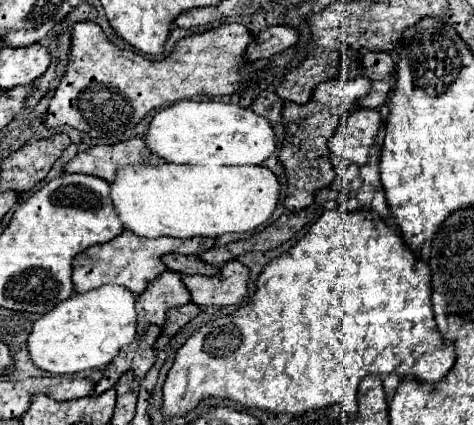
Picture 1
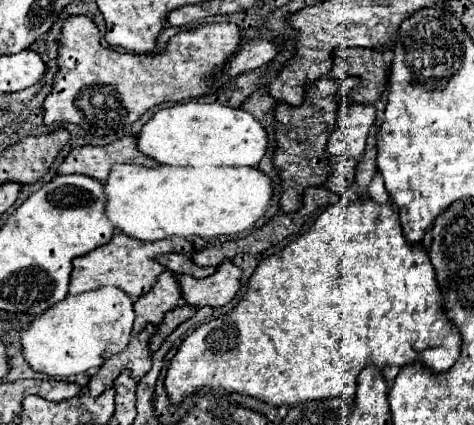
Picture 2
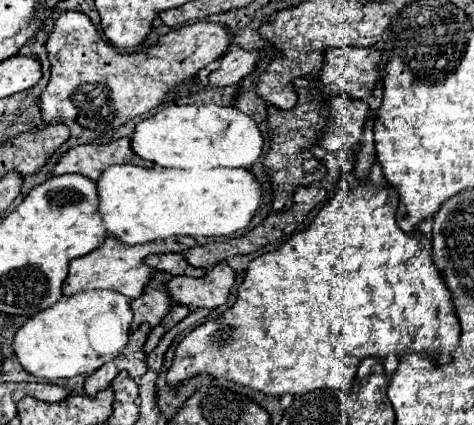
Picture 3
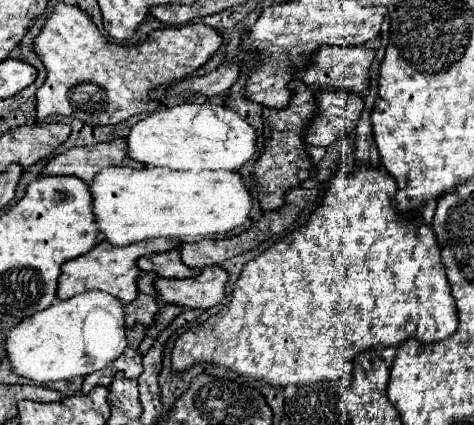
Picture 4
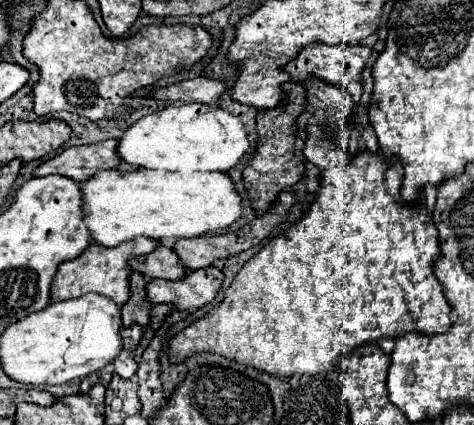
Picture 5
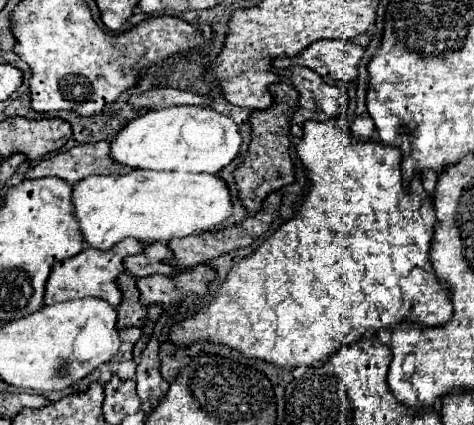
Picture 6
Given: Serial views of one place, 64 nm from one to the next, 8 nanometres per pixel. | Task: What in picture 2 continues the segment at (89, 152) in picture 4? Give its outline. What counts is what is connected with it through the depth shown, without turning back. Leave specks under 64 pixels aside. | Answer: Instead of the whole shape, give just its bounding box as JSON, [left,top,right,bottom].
[58,136,158,182]

